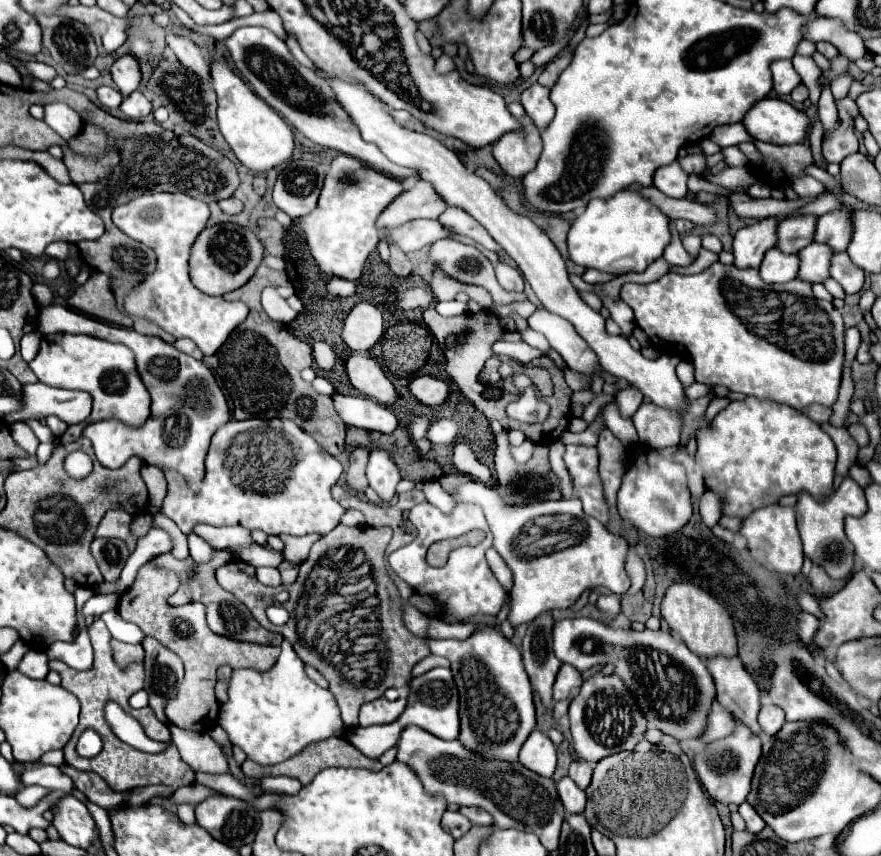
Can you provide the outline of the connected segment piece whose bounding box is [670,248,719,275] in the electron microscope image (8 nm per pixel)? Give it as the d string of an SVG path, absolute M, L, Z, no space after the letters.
M701 248L697 259L687 267L671 266L670 272L678 272L680 274L696 274L699 273L715 262L718 262L718 255Z

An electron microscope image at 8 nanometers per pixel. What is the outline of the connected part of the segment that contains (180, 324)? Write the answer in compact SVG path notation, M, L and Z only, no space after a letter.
M143 194L129 204L115 210L115 224L131 238L147 244L155 250L157 268L151 276L145 276L123 300L127 314L143 316L155 322L175 338L191 338L205 356L211 356L227 340L235 326L239 326L249 308L243 302L227 302L199 292L189 278L191 244L197 234L205 230L209 220L209 206L187 194Z

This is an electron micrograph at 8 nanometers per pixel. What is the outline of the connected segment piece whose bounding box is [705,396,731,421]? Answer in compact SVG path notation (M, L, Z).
M715 396L715 398L713 398L713 400L710 402L706 413L705 413L705 418L708 421L713 420L713 418L723 409L725 408L729 402L731 402L730 399L726 398L726 397L719 397L719 396Z

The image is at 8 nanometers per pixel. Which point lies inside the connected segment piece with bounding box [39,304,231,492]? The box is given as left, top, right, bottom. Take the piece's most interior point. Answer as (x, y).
(186, 410)

